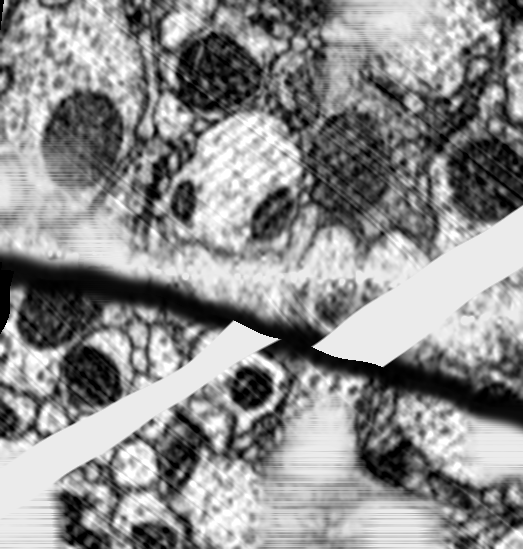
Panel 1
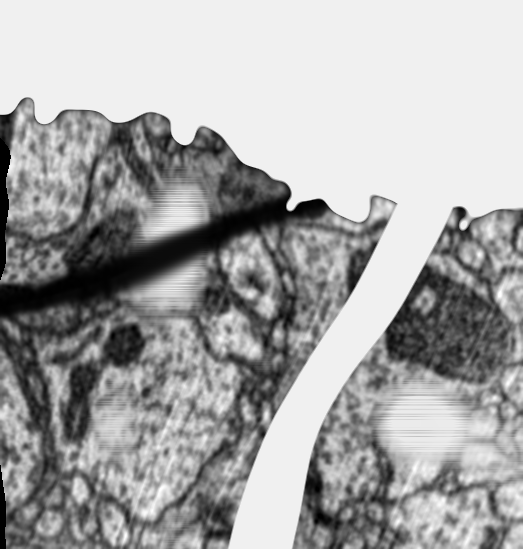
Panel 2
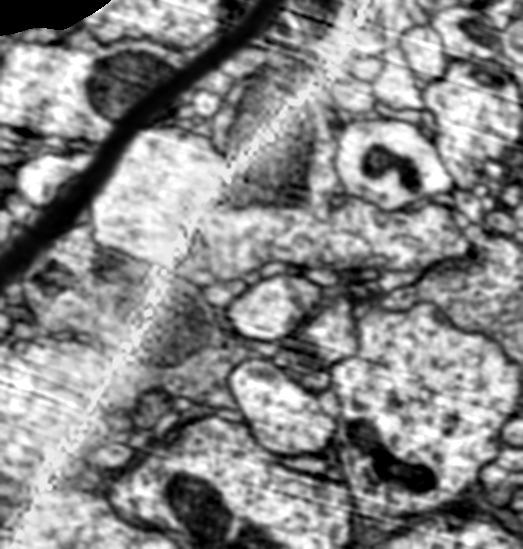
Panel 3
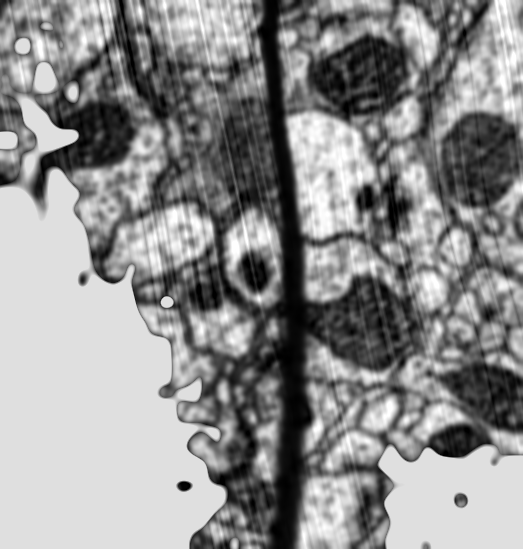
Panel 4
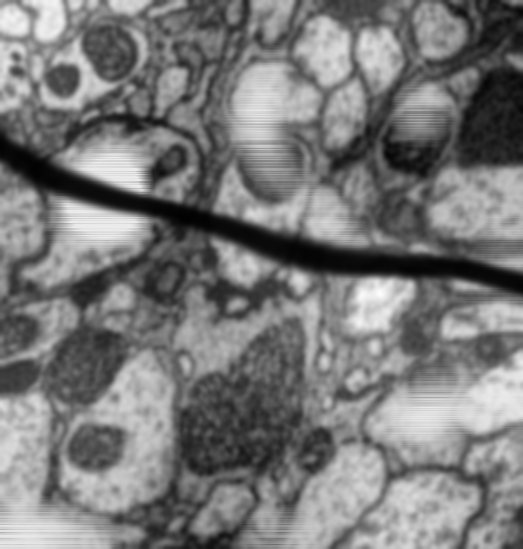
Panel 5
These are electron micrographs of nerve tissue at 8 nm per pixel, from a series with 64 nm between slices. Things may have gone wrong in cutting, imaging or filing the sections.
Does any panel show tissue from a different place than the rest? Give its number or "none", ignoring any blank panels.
5

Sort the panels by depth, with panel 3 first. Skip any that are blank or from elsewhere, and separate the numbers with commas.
3, 2, 4, 1

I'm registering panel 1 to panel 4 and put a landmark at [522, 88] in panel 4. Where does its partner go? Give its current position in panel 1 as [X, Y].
[63, 59]

